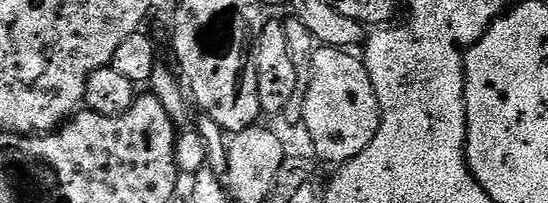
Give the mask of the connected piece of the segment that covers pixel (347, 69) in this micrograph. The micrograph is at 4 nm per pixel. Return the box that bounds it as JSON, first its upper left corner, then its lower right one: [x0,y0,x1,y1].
[302,47,382,163]

